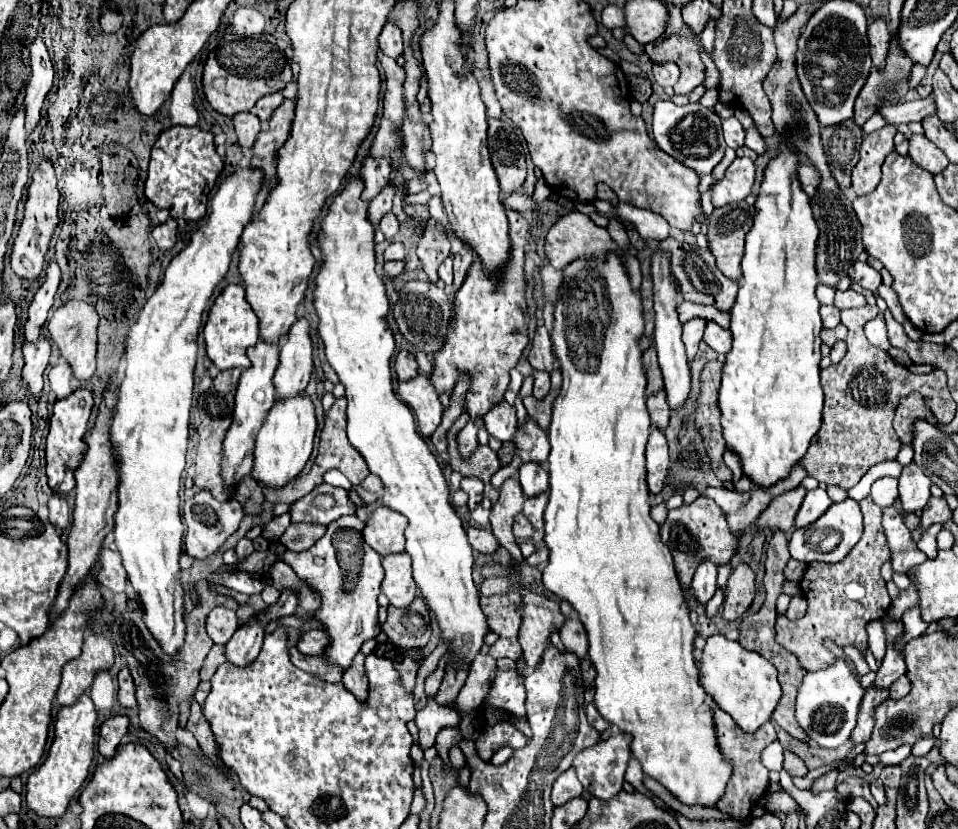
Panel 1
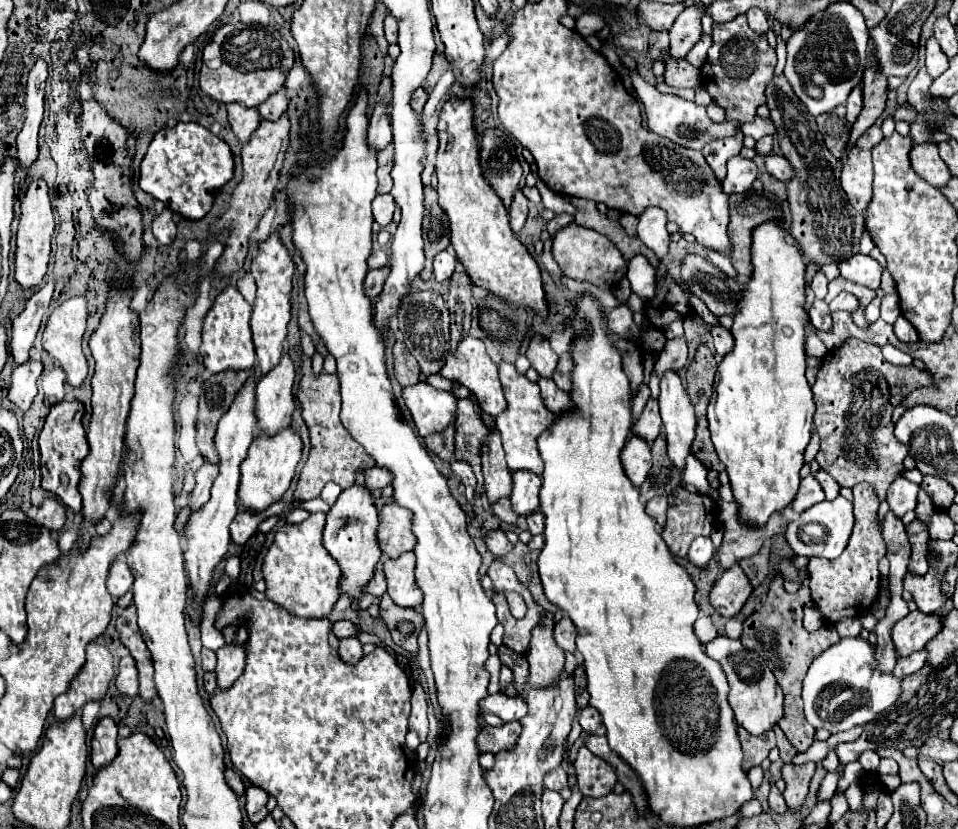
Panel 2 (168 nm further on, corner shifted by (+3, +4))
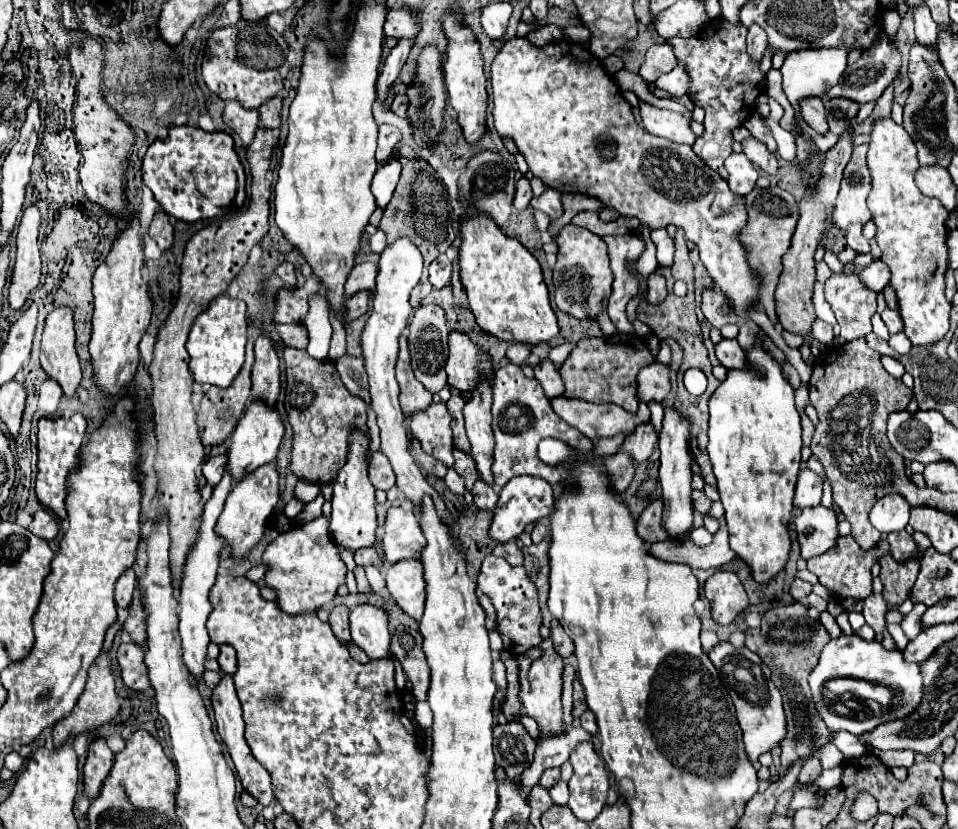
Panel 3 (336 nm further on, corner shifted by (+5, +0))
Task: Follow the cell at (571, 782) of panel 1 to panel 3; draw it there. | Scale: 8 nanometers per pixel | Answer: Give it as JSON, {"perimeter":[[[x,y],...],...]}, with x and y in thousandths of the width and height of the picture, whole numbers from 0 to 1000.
{"perimeter":[[[573,926],[573,929],[569,929],[569,931],[567,931],[567,936],[565,936],[565,943],[563,943],[563,946],[565,946],[567,951],[571,951],[571,953],[573,953],[575,948],[579,948],[579,946],[584,943],[584,938],[586,938],[586,936],[584,936],[584,926]]]}

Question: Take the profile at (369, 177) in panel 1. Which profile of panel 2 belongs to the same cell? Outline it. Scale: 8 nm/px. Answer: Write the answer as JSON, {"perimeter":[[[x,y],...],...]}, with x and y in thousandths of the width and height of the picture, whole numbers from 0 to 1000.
{"perimeter":[[[394,123],[385,145],[385,174],[391,181],[400,181],[406,171],[408,171],[406,128],[402,123]]]}

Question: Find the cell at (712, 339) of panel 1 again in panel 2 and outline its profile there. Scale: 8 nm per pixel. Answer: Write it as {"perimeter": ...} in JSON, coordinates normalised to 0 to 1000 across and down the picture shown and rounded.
{"perimeter":[[[744,393],[742,405],[744,405],[744,415],[751,429],[759,429],[765,422],[765,405],[755,393]]]}

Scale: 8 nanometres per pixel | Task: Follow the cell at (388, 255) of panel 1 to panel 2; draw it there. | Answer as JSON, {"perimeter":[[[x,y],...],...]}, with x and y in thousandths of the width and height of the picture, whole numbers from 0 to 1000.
{"perimeter":[[[400,302],[387,304],[387,309],[383,311],[383,321],[385,321],[385,326],[391,326],[391,323],[400,323],[400,321],[404,321],[404,316],[406,316],[406,311],[404,311],[404,306],[402,306]]]}

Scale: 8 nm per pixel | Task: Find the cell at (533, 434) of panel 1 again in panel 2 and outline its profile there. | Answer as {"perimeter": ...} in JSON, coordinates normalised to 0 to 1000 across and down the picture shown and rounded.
{"perimeter":[[[523,437],[521,456],[525,463],[527,480],[529,480],[529,495],[527,495],[527,499],[521,499],[517,504],[517,511],[525,526],[529,565],[531,565],[531,569],[552,567],[552,569],[558,569],[561,574],[565,574],[567,572],[567,555],[561,545],[561,528],[571,514],[575,514],[575,509],[579,509],[579,499],[569,492],[565,475],[563,475],[563,466],[552,461],[548,451],[542,451],[538,446],[538,439]]]}

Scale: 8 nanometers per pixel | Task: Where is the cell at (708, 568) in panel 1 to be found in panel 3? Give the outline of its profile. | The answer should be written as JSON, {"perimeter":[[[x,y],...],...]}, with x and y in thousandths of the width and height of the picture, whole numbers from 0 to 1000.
{"perimeter":[[[728,637],[728,639],[723,639],[721,644],[719,644],[719,649],[721,649],[721,654],[723,656],[728,656],[728,659],[738,659],[738,656],[742,656],[742,644],[736,639],[736,637]]]}

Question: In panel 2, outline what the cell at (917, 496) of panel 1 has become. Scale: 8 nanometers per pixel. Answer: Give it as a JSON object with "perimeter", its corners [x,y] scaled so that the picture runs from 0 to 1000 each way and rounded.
{"perimeter":[[[936,577],[928,591],[926,591],[926,606],[928,606],[928,615],[934,620],[934,622],[943,622],[945,618],[949,615],[955,615],[957,610],[957,593],[959,593],[959,586],[949,581],[947,577]]]}

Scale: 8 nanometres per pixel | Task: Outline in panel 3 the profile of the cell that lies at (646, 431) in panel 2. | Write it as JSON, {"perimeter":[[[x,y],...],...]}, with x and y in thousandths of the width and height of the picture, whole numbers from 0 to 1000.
{"perimeter":[[[673,509],[673,511],[667,511],[650,533],[648,543],[659,548],[665,557],[671,557],[680,550],[682,540],[686,536],[686,521],[684,521],[684,514],[680,509]]]}

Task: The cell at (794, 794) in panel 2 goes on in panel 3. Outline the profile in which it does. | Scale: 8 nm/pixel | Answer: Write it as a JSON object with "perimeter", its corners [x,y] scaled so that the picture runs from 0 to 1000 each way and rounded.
{"perimeter":[[[847,912],[844,919],[840,919],[840,924],[836,926],[836,934],[834,934],[834,946],[840,948],[840,946],[847,946],[853,936],[857,934],[857,922],[855,922],[855,914],[853,912]]]}

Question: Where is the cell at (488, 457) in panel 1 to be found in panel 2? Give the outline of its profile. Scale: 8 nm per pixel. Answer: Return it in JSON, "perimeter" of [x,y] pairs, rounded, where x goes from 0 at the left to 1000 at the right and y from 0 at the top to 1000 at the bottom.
{"perimeter":[[[490,480],[479,483],[477,485],[477,507],[475,507],[475,552],[492,560],[500,586],[504,586],[500,540],[502,540],[502,531],[506,528],[506,524],[508,524],[506,511],[498,502],[494,485]]]}

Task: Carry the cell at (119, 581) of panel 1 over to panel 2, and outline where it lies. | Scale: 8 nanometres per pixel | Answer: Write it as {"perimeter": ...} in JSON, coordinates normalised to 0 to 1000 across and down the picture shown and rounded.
{"perimeter":[[[120,676],[116,688],[114,688],[114,697],[112,697],[112,709],[114,709],[114,717],[118,721],[124,721],[128,719],[130,714],[135,714],[139,707],[139,692],[135,688],[135,683],[126,676]]]}

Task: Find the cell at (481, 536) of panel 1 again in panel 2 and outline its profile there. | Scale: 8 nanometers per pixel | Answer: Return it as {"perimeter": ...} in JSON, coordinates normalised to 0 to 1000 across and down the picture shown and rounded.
{"perimeter":[[[515,639],[515,642],[510,642],[508,649],[506,649],[506,654],[508,654],[508,661],[510,661],[517,671],[529,671],[529,668],[533,666],[533,661],[535,661],[535,656],[529,651],[529,647],[527,647],[525,639]]]}

